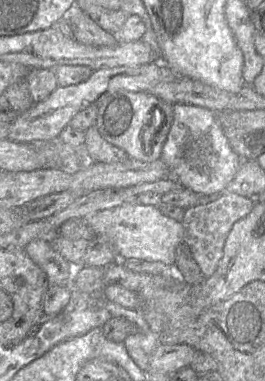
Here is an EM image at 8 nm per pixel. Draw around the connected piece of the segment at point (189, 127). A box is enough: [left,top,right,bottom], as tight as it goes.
[161,103,241,195]

